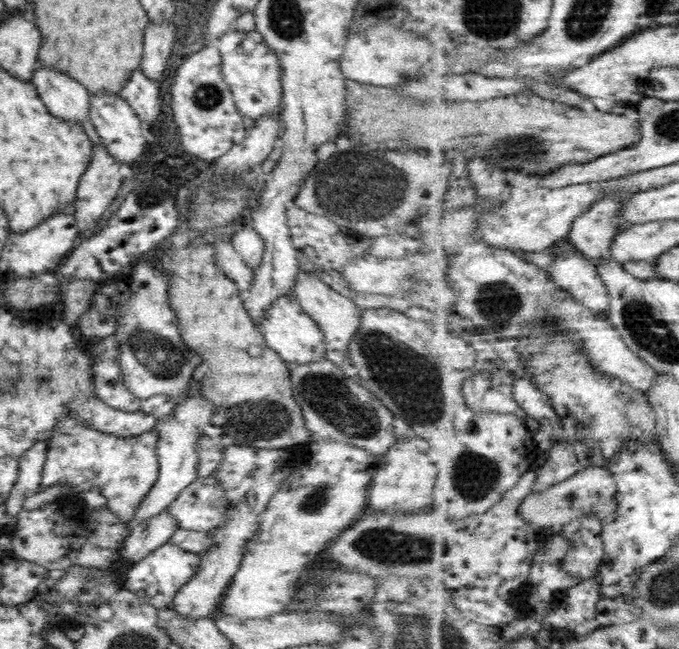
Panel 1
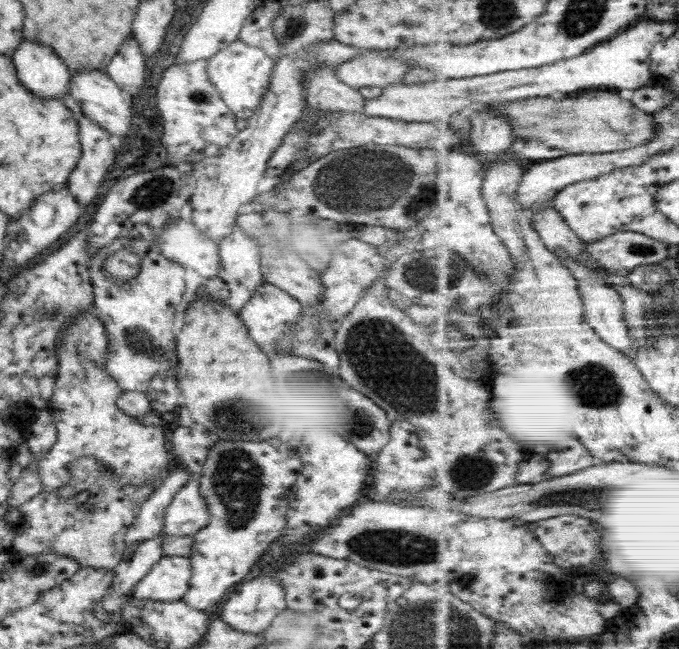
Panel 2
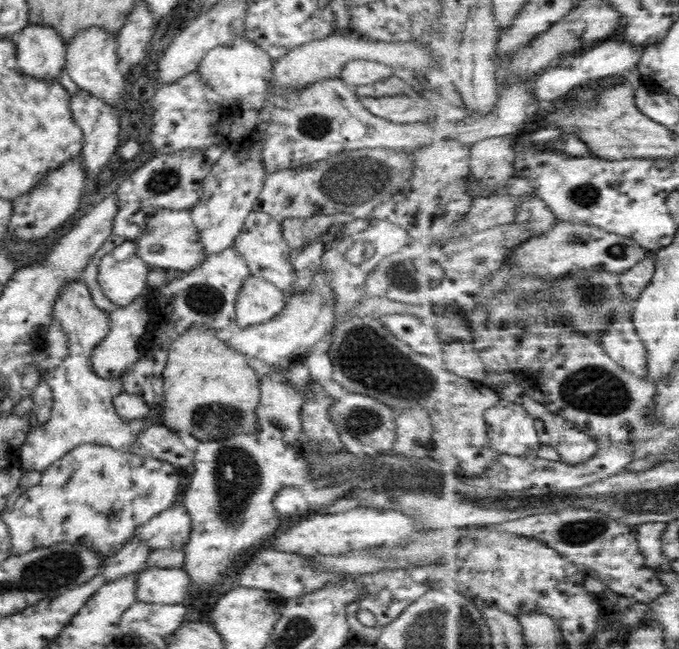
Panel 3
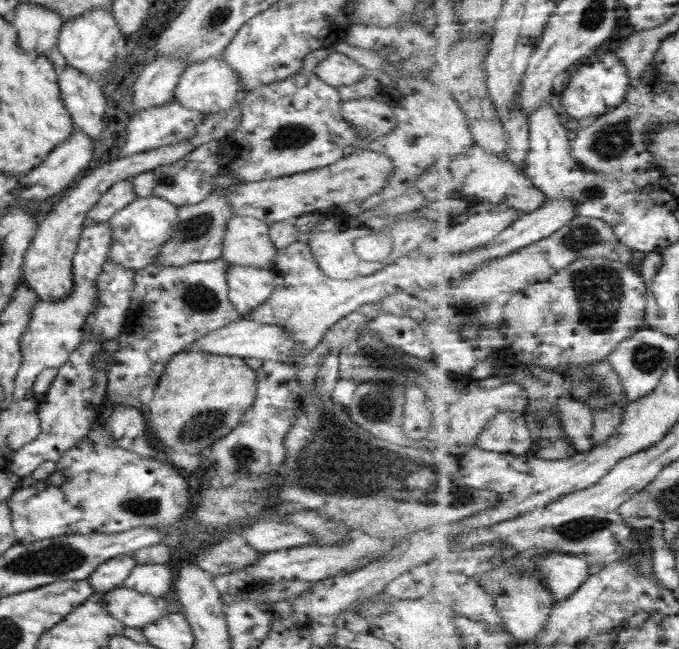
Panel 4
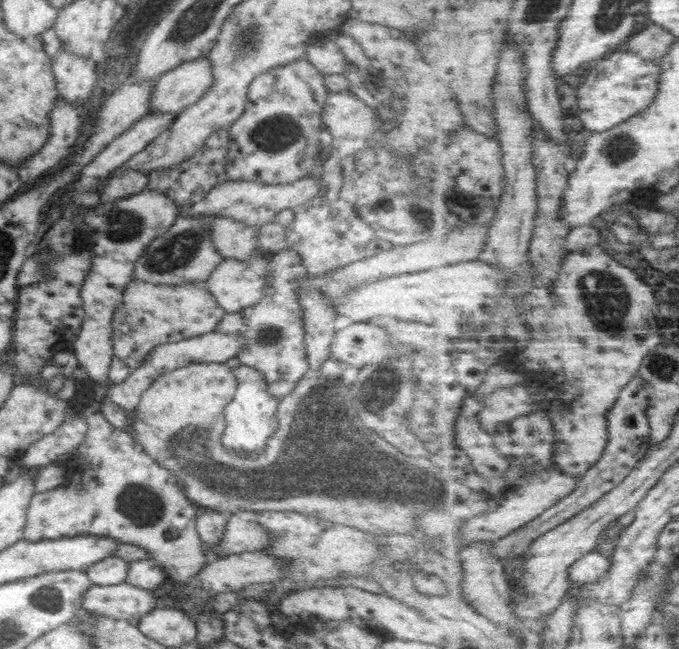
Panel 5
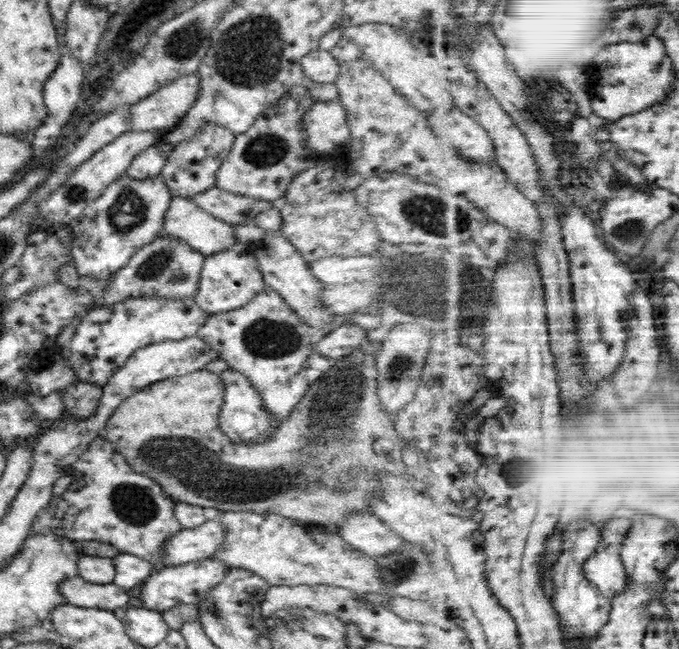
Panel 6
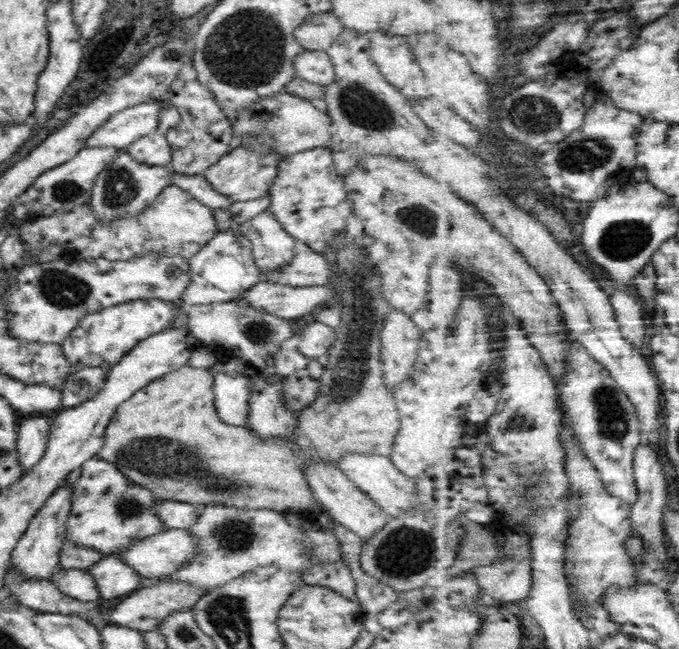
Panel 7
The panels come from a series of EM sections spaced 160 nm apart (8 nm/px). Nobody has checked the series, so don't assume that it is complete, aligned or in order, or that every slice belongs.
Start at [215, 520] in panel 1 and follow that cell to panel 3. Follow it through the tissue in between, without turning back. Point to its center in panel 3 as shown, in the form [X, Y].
[170, 529]

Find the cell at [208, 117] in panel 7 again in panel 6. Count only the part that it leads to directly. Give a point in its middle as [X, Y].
[194, 165]

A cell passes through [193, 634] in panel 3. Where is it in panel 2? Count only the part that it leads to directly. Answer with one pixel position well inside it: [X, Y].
[222, 644]

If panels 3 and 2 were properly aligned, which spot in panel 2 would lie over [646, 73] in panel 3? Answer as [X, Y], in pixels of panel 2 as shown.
[653, 63]

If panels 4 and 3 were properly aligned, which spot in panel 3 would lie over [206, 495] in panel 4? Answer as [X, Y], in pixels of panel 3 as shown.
[204, 499]

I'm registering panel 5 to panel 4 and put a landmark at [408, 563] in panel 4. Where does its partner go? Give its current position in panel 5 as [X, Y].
[419, 568]

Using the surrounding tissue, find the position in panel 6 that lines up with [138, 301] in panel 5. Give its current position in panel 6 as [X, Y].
[137, 303]

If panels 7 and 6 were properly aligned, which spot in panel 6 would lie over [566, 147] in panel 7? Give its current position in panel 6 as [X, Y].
[569, 141]

